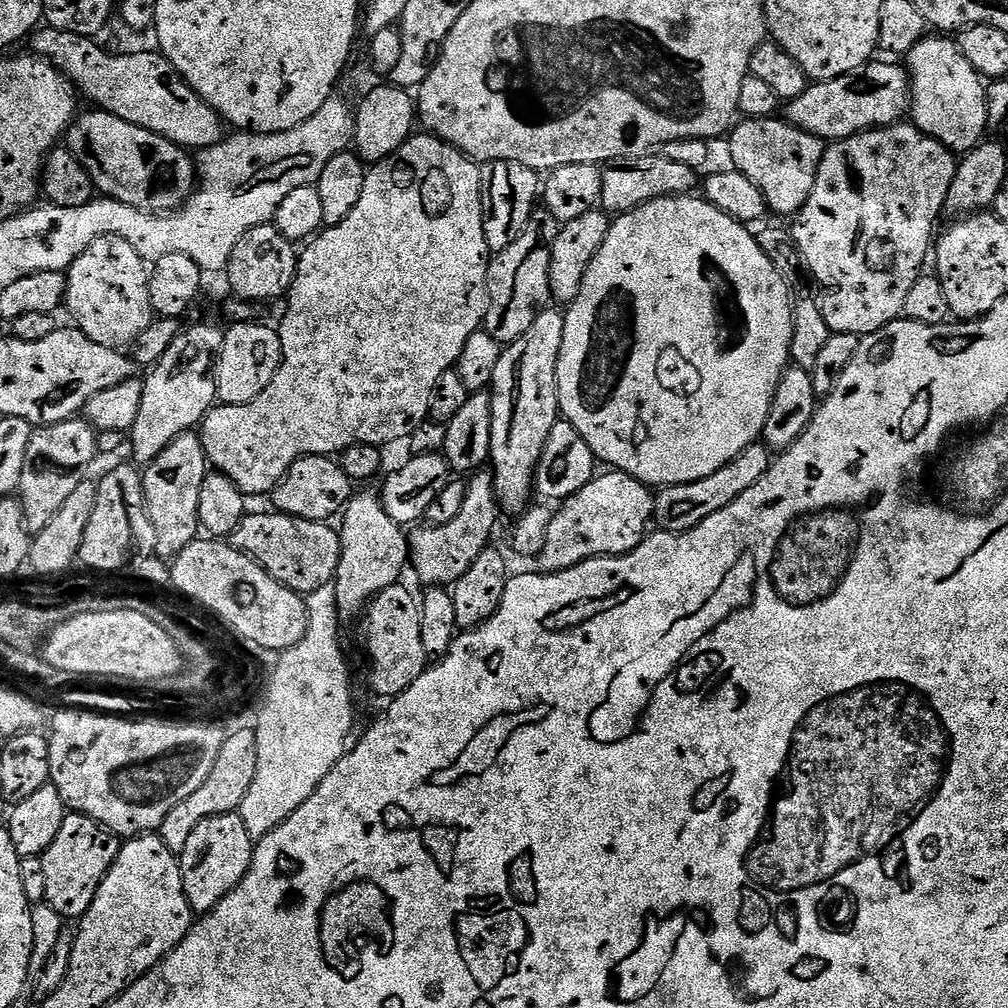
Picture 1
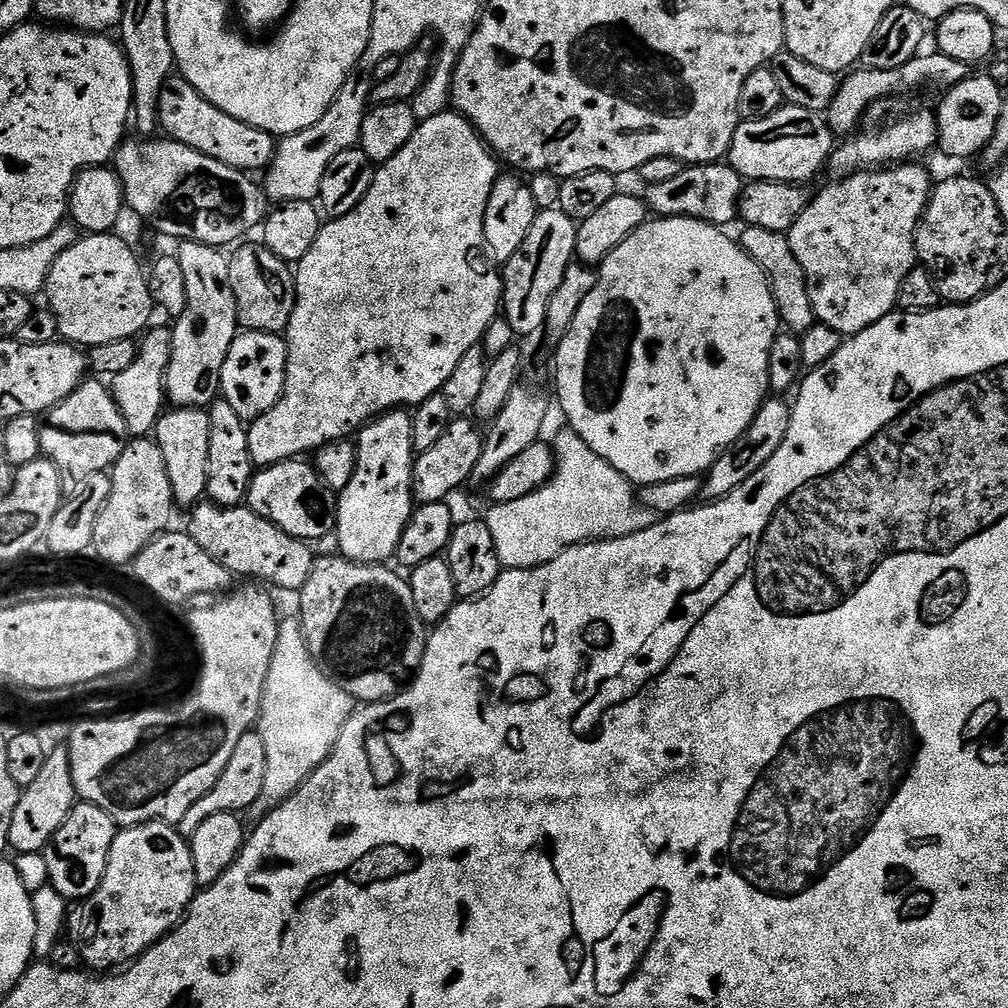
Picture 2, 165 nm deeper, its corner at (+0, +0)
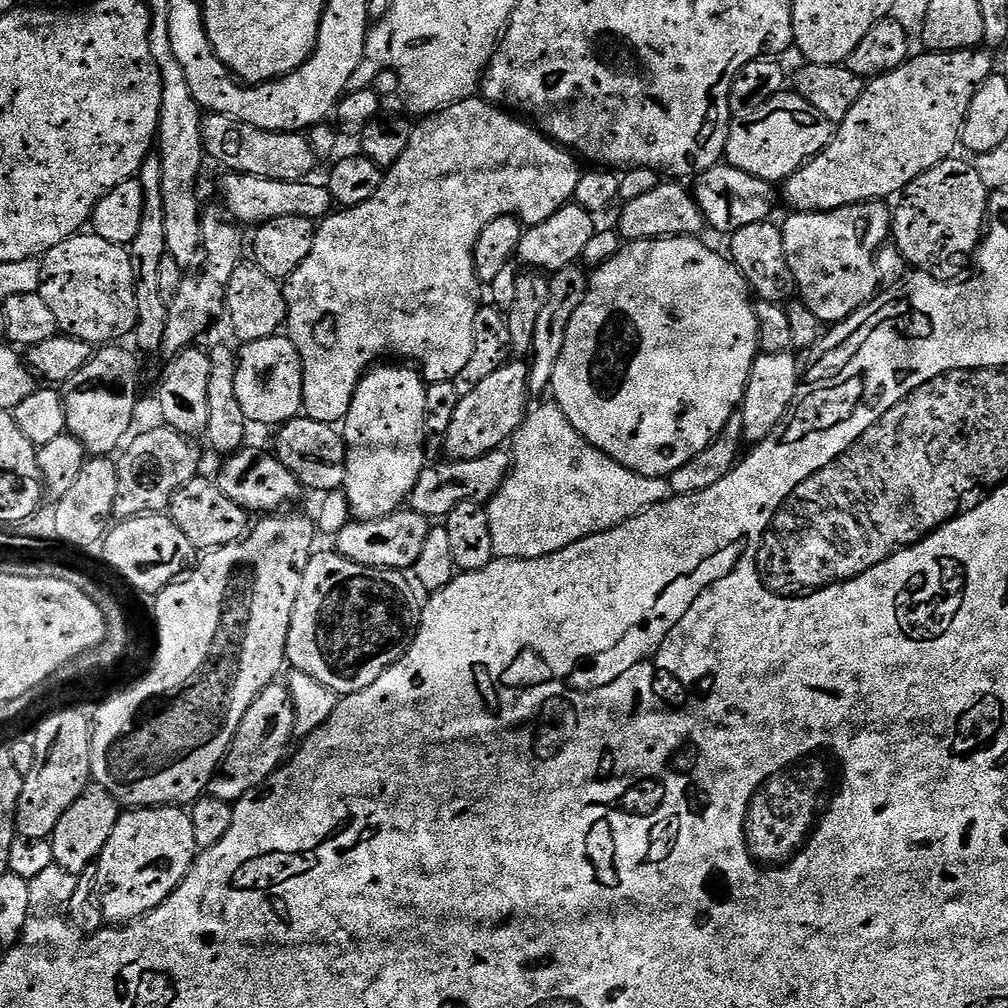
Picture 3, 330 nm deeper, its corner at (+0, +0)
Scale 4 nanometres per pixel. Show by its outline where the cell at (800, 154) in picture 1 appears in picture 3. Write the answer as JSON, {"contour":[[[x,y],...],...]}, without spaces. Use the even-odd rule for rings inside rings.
{"contour":[[[785,90],[754,110],[733,115],[732,122],[728,125],[728,144],[724,148],[724,156],[727,163],[733,164],[738,170],[746,170],[746,174],[754,174],[754,178],[783,182],[793,176],[803,164],[813,160],[830,143],[833,135],[832,121],[827,120],[818,110],[814,110],[814,106],[810,106],[810,102],[796,95],[795,91]]]}

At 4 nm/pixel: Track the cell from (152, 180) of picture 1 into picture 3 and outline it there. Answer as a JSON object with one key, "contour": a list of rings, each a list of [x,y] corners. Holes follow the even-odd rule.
{"contour":[[[228,174],[228,177],[224,180],[224,204],[228,207],[229,212],[227,212],[227,215],[241,225],[252,224],[251,226],[262,225],[274,218],[306,218],[313,222],[319,222],[333,211],[334,201],[327,186],[323,183],[311,184],[312,182],[308,178],[303,180],[271,180],[270,178],[262,178],[261,176]]]}

